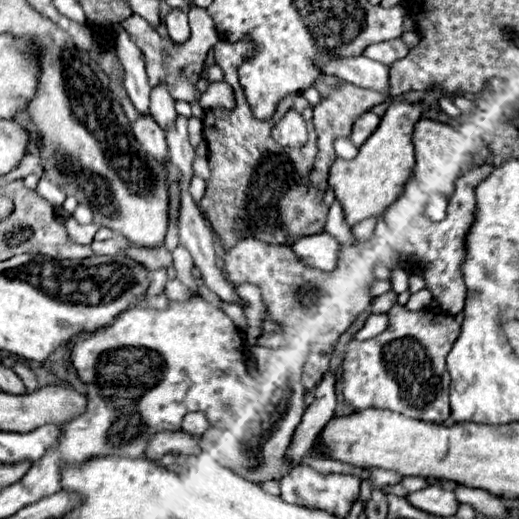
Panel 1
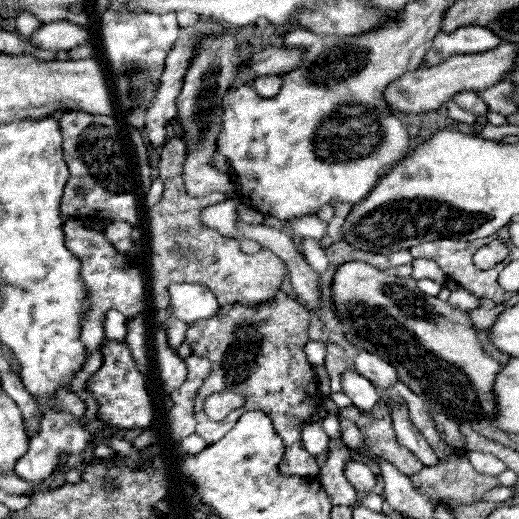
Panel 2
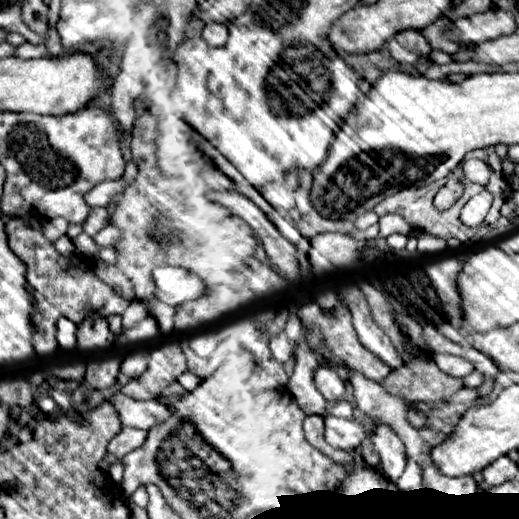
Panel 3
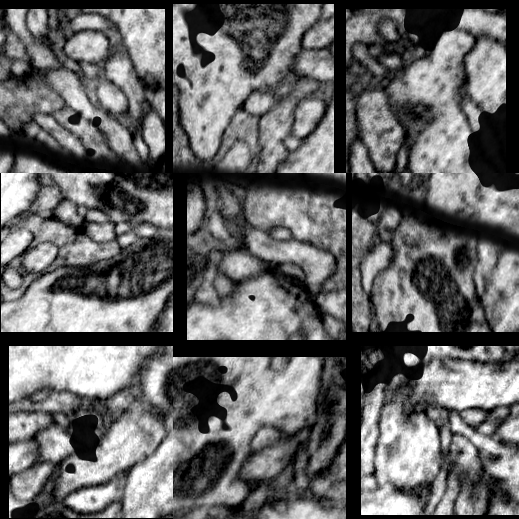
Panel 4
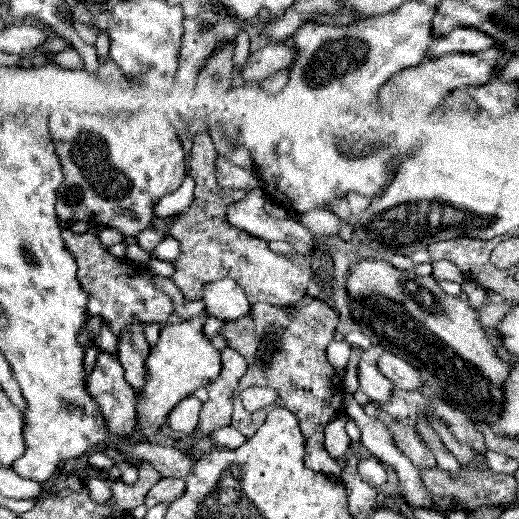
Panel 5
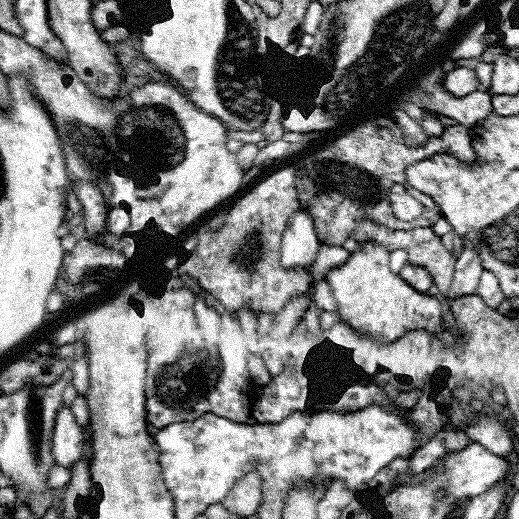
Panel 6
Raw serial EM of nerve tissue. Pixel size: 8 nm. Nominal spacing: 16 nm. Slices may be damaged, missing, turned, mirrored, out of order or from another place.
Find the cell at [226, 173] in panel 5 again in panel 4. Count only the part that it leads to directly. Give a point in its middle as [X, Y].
[341, 304]

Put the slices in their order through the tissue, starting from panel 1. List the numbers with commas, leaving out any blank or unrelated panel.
1, 6, 3, 2, 4, 5

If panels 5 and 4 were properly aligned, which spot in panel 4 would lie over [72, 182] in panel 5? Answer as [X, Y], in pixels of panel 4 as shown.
[464, 275]

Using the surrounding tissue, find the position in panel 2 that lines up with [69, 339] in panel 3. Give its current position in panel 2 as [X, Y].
[117, 329]

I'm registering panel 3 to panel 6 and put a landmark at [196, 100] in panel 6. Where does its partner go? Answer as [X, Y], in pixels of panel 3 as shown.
[346, 129]

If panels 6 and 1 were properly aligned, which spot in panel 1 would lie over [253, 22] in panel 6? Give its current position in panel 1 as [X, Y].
[29, 256]

